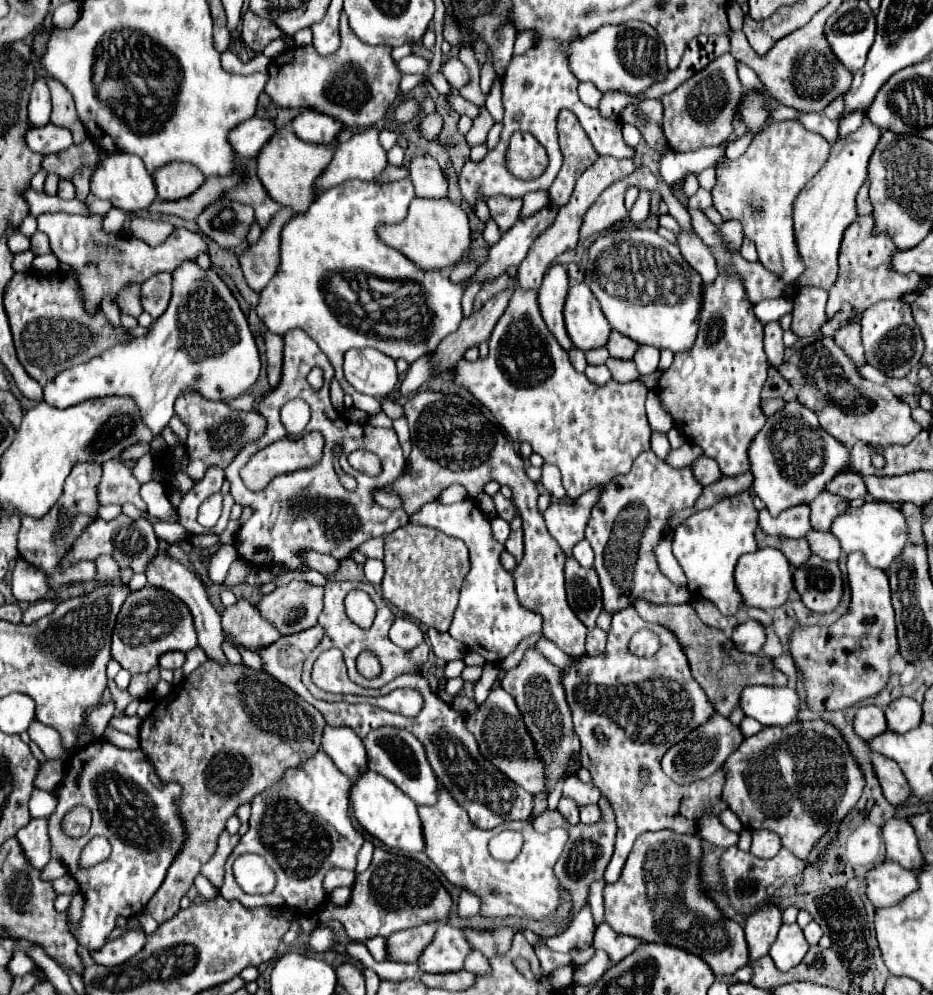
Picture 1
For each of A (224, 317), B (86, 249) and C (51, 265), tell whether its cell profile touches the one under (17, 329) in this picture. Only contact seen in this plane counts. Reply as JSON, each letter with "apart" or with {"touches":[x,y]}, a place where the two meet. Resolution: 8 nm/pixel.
{"A":{"touches":[87,360]},"B":{"touches":[80,295]},"C":{"touches":[44,274]}}

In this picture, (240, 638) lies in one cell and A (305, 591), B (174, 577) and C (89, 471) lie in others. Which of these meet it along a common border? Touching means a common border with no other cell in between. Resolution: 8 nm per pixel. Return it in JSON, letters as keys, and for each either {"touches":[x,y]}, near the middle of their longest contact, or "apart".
{"A":{"touches":[268,621]},"B":{"touches":[221,626]},"C":"apart"}

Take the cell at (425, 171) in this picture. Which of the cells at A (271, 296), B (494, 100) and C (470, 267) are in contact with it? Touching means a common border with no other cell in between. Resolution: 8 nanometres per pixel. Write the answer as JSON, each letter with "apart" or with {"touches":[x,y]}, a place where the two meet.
{"A":{"touches":[413,186]},"B":"apart","C":"apart"}

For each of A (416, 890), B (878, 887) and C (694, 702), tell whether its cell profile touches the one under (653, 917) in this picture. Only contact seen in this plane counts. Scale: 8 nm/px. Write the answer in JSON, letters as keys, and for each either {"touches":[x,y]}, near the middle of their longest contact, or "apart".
{"A":"apart","B":"apart","C":{"touches":[629,852]}}

